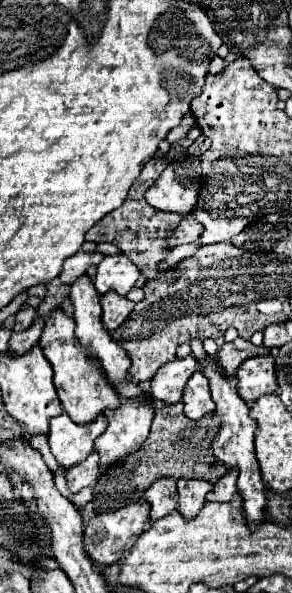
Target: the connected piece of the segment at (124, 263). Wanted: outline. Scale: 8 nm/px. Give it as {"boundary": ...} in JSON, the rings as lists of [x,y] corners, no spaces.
{"boundary":[[[111,255],[105,257],[97,265],[97,277],[95,277],[95,289],[103,295],[109,289],[115,289],[119,295],[127,295],[129,289],[135,285],[139,277],[137,267],[129,261],[125,255]]]}

